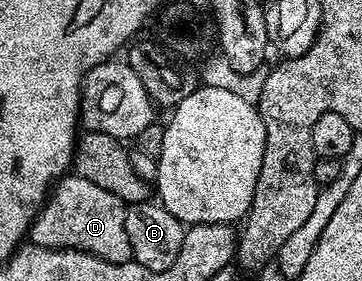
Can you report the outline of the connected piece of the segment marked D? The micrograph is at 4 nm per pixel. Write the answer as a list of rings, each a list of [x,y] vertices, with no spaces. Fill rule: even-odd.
[[[65,175],[57,180],[48,200],[32,220],[31,244],[47,249],[77,249],[121,265],[132,260],[130,239],[126,239],[125,208],[125,202],[110,195],[110,191],[102,191],[102,187],[81,177]]]

